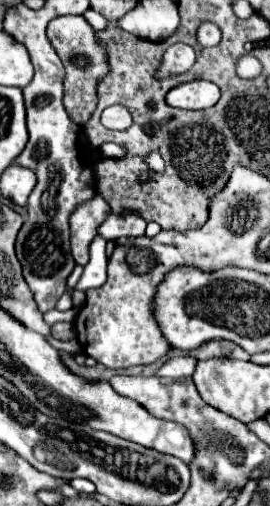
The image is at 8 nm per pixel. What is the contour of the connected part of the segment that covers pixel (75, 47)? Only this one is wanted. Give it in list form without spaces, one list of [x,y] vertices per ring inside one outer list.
[[[58,17],[48,23],[46,35],[56,49],[58,57],[64,63],[66,75],[64,75],[64,107],[70,113],[70,119],[78,123],[80,127],[90,119],[90,115],[96,109],[96,83],[98,79],[108,71],[106,53],[98,45],[94,29],[86,23],[84,17]]]

